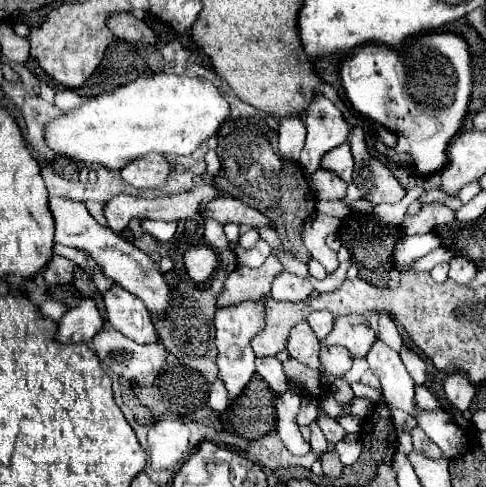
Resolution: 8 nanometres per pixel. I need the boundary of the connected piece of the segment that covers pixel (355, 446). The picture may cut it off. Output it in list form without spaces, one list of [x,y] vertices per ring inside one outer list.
[[[349,434],[343,442],[339,442],[335,446],[335,450],[337,450],[339,458],[341,458],[341,464],[351,466],[361,454],[361,442],[359,442],[359,438],[355,434]]]

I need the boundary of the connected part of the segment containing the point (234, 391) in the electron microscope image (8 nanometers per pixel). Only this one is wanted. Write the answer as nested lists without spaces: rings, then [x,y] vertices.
[[[265,300],[255,304],[255,302],[241,302],[231,308],[219,308],[215,314],[215,328],[217,328],[217,368],[219,368],[219,380],[223,380],[229,400],[235,400],[241,396],[243,388],[249,384],[251,376],[255,374],[255,364],[253,364],[253,348],[251,340],[253,336],[261,330],[265,324]]]

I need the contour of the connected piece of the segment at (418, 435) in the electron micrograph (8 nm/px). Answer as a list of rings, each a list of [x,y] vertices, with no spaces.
[[[421,428],[411,430],[413,436],[413,446],[417,452],[429,456],[429,458],[441,458],[441,450],[437,448],[437,444],[433,444],[433,440],[429,440],[429,436],[425,436],[425,432]]]

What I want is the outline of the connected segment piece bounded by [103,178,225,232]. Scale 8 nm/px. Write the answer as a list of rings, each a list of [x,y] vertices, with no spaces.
[[[197,178],[193,188],[187,192],[179,192],[173,196],[157,196],[157,198],[141,198],[141,196],[131,196],[131,194],[117,194],[113,200],[109,200],[103,206],[103,214],[107,218],[107,224],[115,232],[123,232],[129,224],[131,218],[150,218],[152,220],[176,221],[176,220],[195,220],[203,222],[205,220],[205,206],[215,200],[225,196],[213,182],[205,182],[203,178]]]

